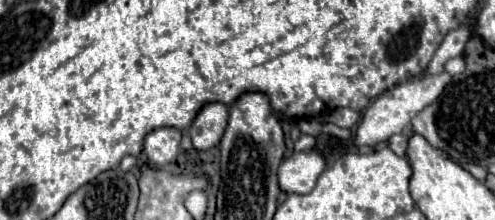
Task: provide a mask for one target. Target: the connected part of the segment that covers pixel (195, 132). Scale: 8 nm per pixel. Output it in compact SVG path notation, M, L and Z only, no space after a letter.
M223 102L205 104L189 126L189 136L193 140L193 146L197 150L207 150L217 146L227 126L227 118L229 118L229 112Z

